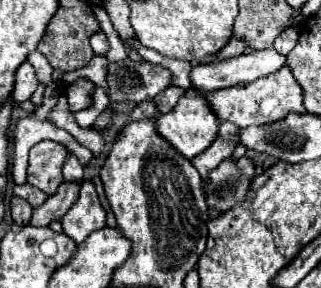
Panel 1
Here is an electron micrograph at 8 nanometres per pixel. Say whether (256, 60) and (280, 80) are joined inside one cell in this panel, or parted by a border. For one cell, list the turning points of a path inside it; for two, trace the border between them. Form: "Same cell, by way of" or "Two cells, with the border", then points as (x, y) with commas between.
Two cells, with the border (203, 94), (226, 89), (227, 87), (234, 87), (239, 83), (256, 81), (267, 75), (272, 75), (285, 65)

